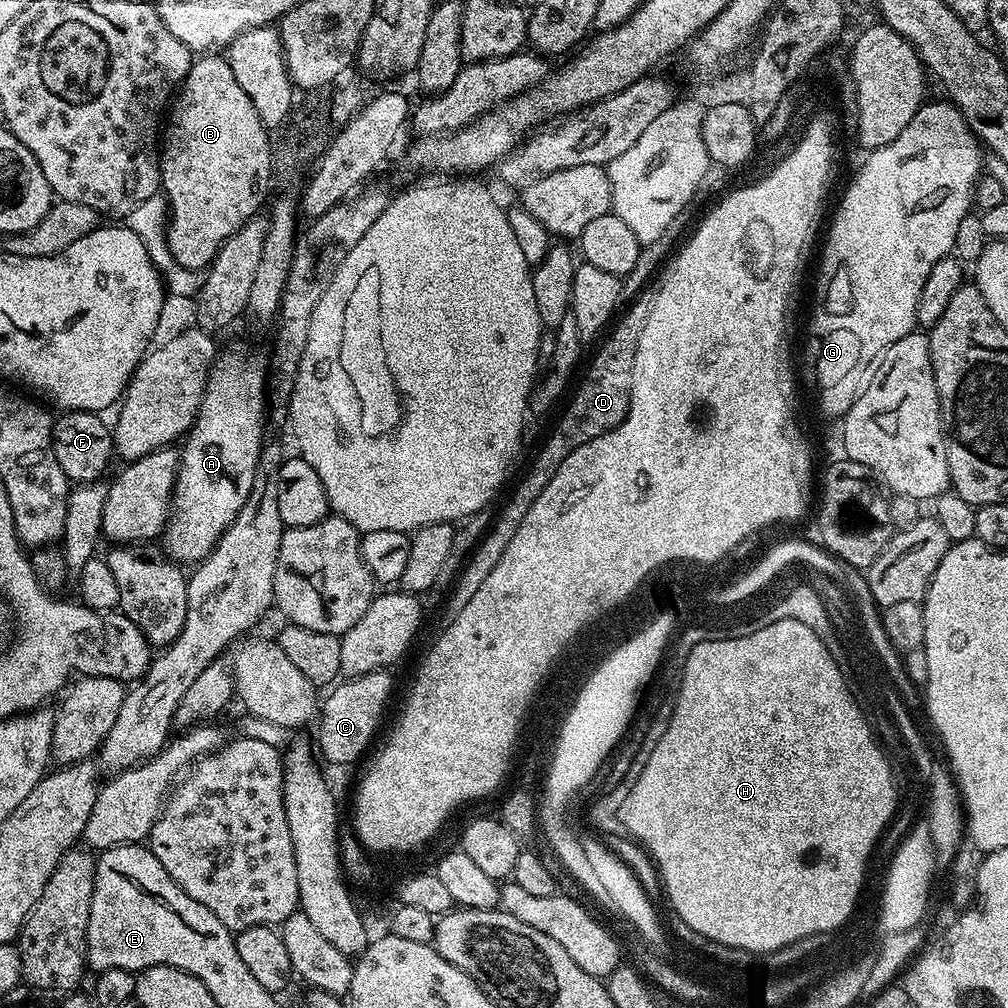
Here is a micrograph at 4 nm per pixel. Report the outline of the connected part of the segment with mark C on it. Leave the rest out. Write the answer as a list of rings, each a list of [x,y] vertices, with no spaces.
[[[381,670],[353,676],[345,679],[343,681],[345,684],[337,683],[325,700],[323,697],[322,707],[318,712],[318,725],[320,724],[318,748],[323,757],[325,754],[336,764],[352,764],[355,760],[363,758],[364,751],[371,746],[372,739],[380,728],[380,719],[388,708],[388,699],[392,696],[392,674],[391,671]]]

